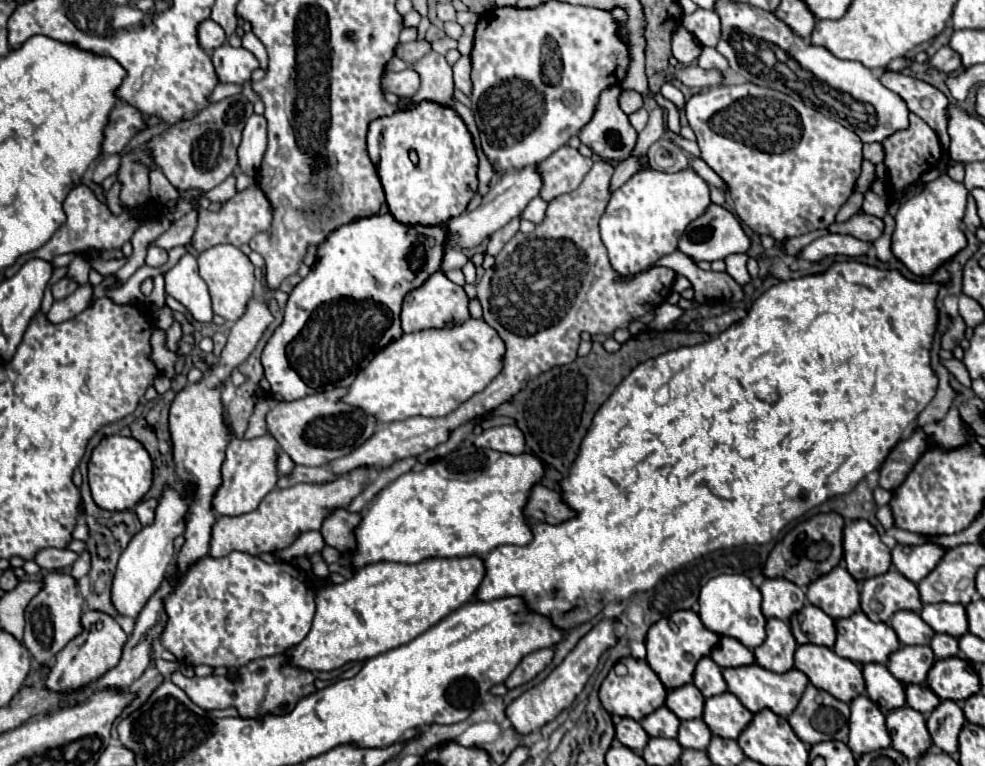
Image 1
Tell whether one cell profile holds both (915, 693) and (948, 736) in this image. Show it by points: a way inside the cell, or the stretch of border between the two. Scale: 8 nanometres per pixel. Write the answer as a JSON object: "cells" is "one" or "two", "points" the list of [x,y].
{"cells":"two","points":[[926,716],[932,713],[932,710],[934,710],[934,708],[936,708],[936,706],[940,704],[941,700]]}

